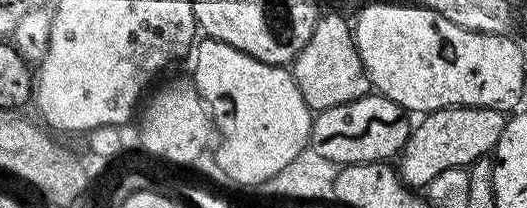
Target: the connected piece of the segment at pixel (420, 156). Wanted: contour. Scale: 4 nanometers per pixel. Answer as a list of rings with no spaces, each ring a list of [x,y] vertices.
[[[452,106],[438,112],[425,114],[423,121],[408,136],[398,164],[398,171],[405,184],[412,189],[425,188],[438,173],[445,169],[468,167],[477,159],[491,154],[505,129],[507,116],[503,110]]]

